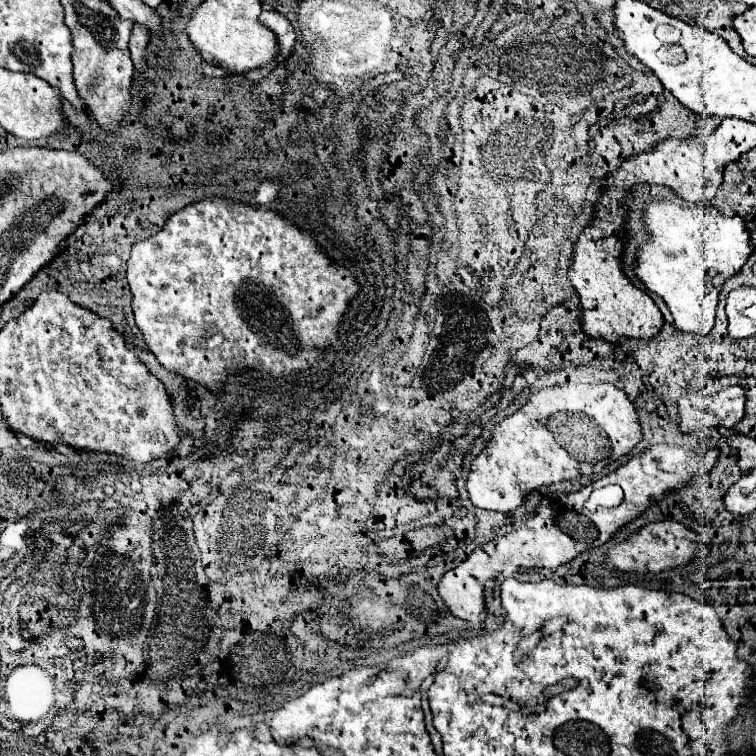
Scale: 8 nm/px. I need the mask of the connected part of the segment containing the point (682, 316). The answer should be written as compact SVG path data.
M654 201L646 209L650 241L642 245L636 275L664 299L674 323L684 333L708 335L714 327L722 285L740 273L754 245L740 217L724 217L712 207L678 207L670 201Z

